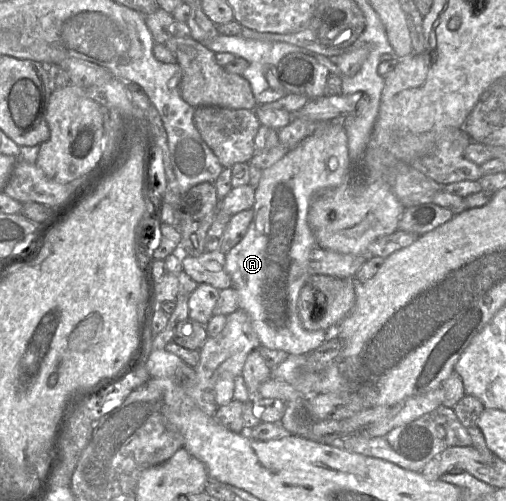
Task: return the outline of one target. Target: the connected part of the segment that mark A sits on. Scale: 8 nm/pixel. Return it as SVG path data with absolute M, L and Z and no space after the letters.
M333 118L329 124L318 128L311 136L305 138L296 147L287 151L287 153L271 167L265 169L261 175L258 186L255 188L255 203L252 208L253 219L246 231L244 237L228 252L226 257L226 271L229 274L232 287L238 292L239 295L239 308L244 310L250 317L253 329L260 342L260 347L269 349L282 350L291 355L307 354L315 348L322 345L329 337L330 332L325 330L308 330L306 329L299 316L298 312L298 298L302 287L306 284L307 280L312 276L310 267L310 258L312 252L319 248L317 241L308 224L308 211L313 197L321 191L332 189L341 185L345 177L351 171L351 160L348 153L348 137L343 126L343 118Z

